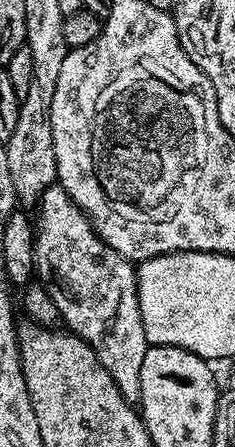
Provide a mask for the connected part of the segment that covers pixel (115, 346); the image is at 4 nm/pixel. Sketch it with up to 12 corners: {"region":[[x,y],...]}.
{"region":[[58,184],[35,269],[132,404],[149,343],[136,267]]}

